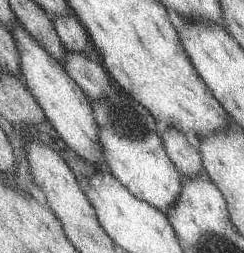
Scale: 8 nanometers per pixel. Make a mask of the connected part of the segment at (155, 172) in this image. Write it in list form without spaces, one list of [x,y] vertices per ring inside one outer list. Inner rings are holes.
[[[116,84],[108,89],[106,98],[91,102],[92,114],[100,128],[102,152],[108,162],[109,172],[135,198],[150,204],[166,214],[178,202],[182,178],[166,155],[163,142],[156,134],[156,120],[148,110],[124,94]]]

